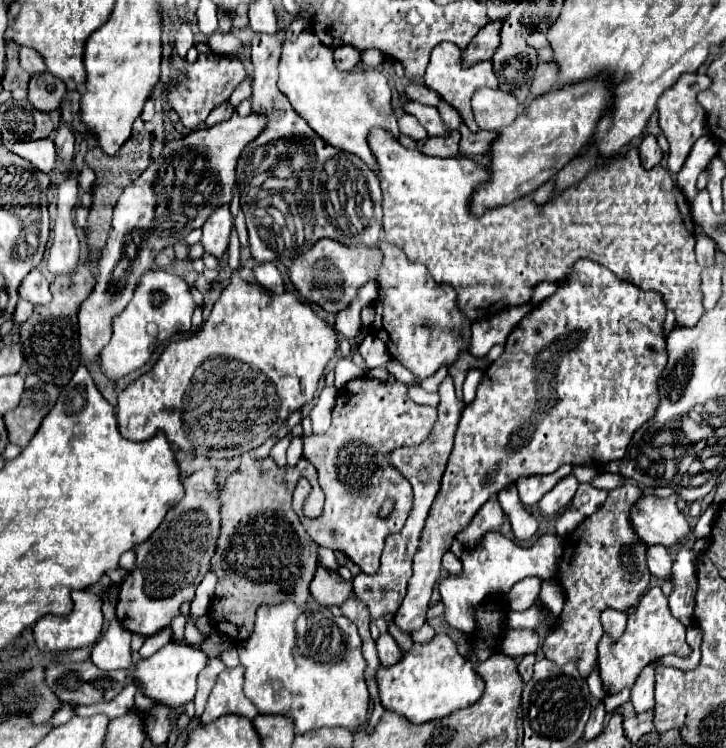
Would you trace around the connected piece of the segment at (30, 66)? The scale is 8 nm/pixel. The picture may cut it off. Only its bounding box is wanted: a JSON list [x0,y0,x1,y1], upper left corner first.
[20,48,46,74]

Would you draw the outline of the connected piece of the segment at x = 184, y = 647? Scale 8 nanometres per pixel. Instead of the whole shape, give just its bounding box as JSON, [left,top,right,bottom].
[132,642,208,708]

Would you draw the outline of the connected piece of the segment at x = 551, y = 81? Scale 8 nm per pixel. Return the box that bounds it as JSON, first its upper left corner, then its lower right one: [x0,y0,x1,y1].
[530,62,558,98]

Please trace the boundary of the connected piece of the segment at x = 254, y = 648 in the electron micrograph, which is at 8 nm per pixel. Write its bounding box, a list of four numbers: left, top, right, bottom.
[238,600,368,732]

